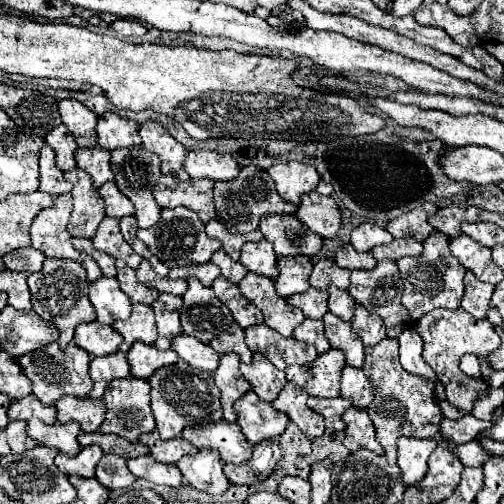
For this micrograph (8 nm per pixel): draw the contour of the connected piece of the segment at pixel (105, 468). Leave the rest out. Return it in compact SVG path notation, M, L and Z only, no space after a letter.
M108 454L108 456L100 458L100 462L96 466L96 478L108 490L128 488L136 480L136 476L126 466L126 458L114 456L114 454Z

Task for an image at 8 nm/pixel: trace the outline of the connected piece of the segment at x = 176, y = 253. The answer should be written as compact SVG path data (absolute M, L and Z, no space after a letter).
M164 208L160 220L152 228L138 230L136 234L140 240L146 242L148 250L160 262L164 262L168 268L176 268L176 266L184 266L184 264L210 262L212 254L222 248L222 244L218 240L212 240L206 236L204 224L200 222L198 214L188 210L188 208Z

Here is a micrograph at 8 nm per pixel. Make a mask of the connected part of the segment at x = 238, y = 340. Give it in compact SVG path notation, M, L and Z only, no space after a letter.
M232 322L232 324L228 326L228 330L224 330L222 334L218 334L218 336L210 342L210 346L212 346L216 352L220 352L220 354L236 352L244 364L248 364L248 362L252 360L252 352L250 352L250 348L248 348L246 342L244 342L244 330L242 330L236 322Z

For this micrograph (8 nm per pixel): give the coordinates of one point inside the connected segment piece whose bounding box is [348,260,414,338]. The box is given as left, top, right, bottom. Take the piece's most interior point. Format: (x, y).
(379, 289)

